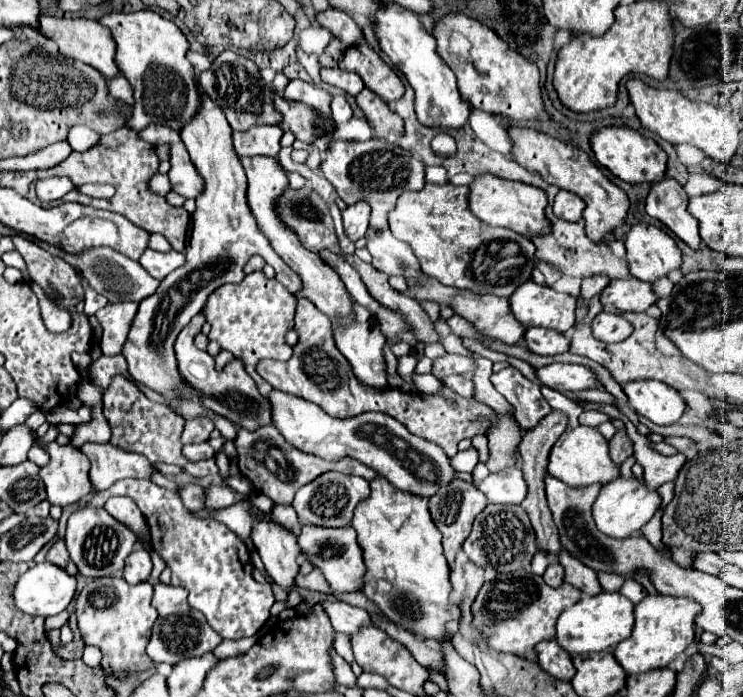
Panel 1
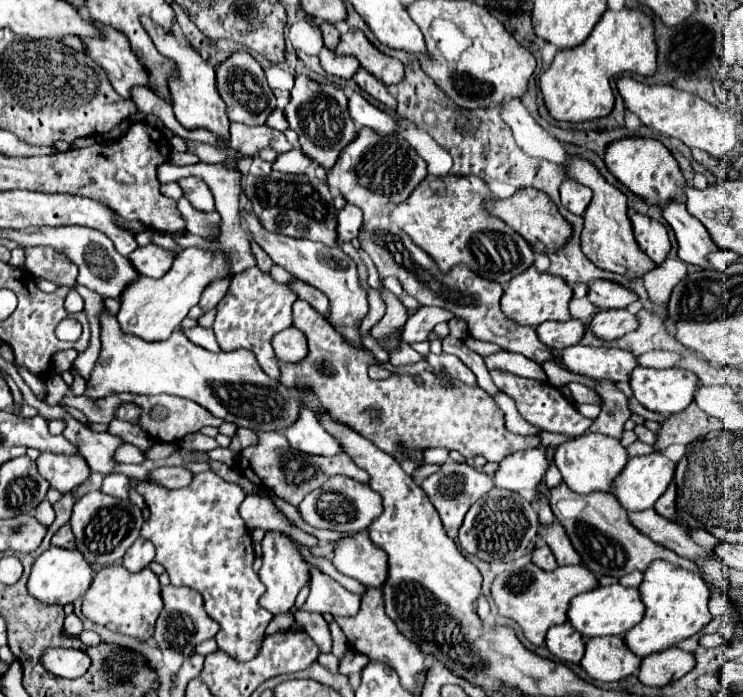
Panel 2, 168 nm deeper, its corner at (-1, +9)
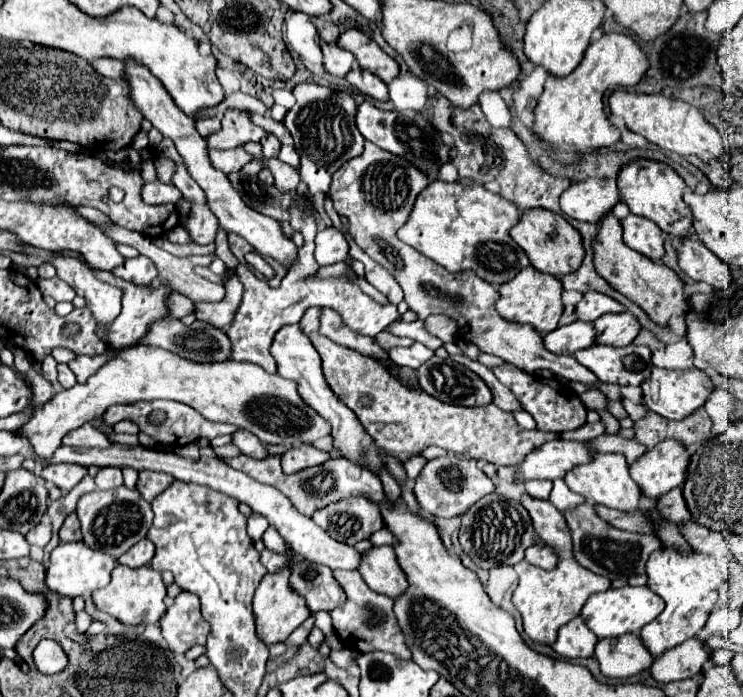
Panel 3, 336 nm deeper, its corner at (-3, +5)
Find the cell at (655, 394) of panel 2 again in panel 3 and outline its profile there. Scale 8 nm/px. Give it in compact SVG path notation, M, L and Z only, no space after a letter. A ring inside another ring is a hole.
M653 368L651 378L645 380L643 388L643 398L645 398L645 406L657 414L661 414L663 418L669 420L683 420L685 416L689 416L691 412L695 412L697 408L701 408L705 404L705 400L709 398L709 394L713 392L713 382L711 378L693 368L693 370L663 370L663 368Z

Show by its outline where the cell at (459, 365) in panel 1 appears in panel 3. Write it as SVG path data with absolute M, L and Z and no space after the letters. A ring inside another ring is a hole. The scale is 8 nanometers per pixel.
M433 356L421 368L417 368L417 380L421 388L433 398L455 406L487 406L493 402L489 386L469 368Z

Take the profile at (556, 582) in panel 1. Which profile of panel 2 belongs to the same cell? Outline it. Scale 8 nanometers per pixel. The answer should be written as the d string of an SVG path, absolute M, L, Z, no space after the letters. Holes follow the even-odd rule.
M545 544L533 552L533 564L537 564L541 570L547 570L547 572L553 572L557 568L557 562L555 562L551 548Z

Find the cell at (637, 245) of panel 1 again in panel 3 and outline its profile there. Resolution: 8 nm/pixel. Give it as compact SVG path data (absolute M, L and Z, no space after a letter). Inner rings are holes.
M629 214L627 218L621 220L621 226L623 226L623 242L629 248L641 252L651 260L663 258L665 254L663 232L655 222L637 214Z

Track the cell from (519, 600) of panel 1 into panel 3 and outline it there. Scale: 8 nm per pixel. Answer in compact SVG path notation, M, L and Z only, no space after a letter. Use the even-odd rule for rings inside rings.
M573 556L567 560L561 560L553 570L541 570L521 560L519 564L515 564L515 572L519 574L519 586L513 592L513 604L523 616L525 632L533 640L543 644L553 644L557 640L559 628L581 612L589 596L611 588L609 578L597 576L587 568L581 568L581 564L577 564Z

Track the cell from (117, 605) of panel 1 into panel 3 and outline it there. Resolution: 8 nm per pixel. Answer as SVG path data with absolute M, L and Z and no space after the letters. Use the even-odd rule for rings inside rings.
M117 564L111 576L109 586L93 592L93 600L95 606L111 616L115 616L117 620L121 620L123 624L149 624L149 622L157 622L167 606L165 606L165 596L167 596L167 588L163 584L161 572L153 570L151 566L143 566L143 568L129 568L129 566L121 566Z

